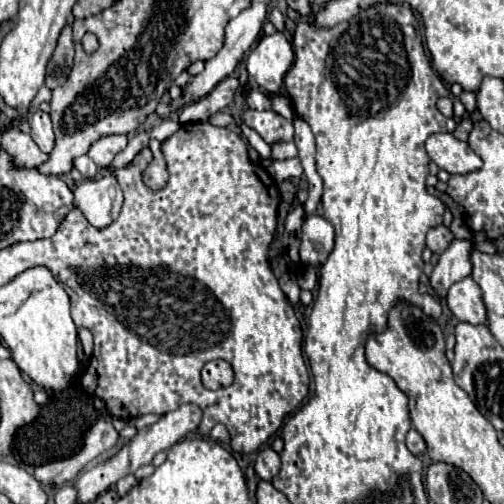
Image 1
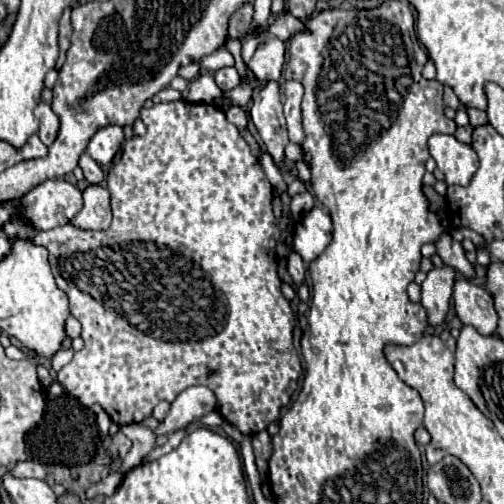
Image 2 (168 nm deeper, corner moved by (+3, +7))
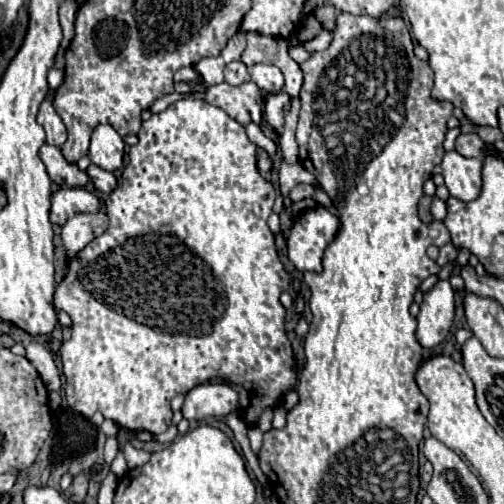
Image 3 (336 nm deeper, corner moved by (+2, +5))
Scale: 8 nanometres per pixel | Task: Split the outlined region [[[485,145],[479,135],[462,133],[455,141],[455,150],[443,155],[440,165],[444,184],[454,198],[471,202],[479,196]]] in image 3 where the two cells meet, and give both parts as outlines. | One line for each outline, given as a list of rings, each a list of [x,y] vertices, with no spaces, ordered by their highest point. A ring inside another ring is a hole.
[[[459,134],[455,141],[455,150],[466,158],[484,159],[483,149],[486,142],[483,142],[477,134]]]
[[[457,150],[445,152],[441,160],[445,186],[451,196],[471,202],[479,196],[482,185],[483,162],[478,158],[466,158]]]

